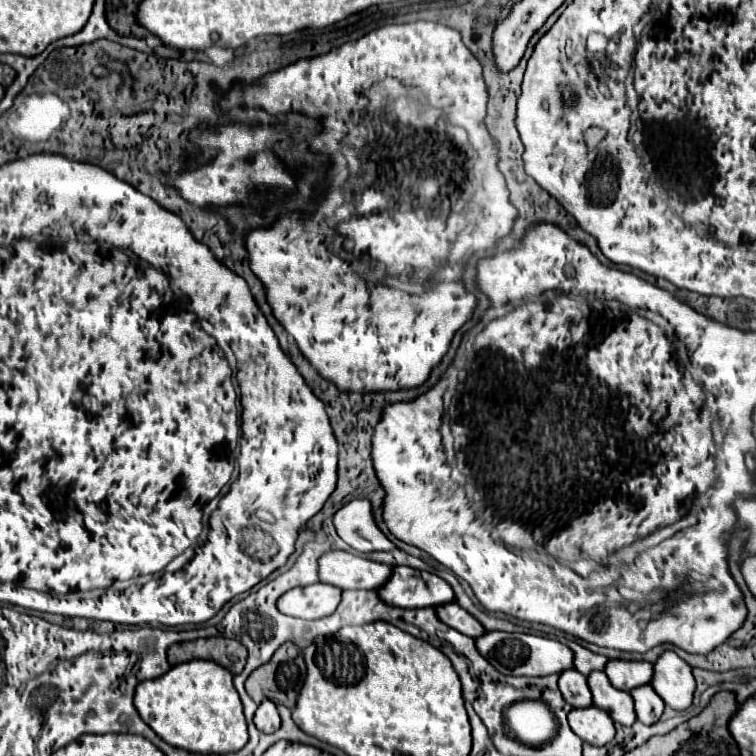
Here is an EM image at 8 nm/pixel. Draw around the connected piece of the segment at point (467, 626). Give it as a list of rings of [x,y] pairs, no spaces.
[[[448,603],[448,605],[444,605],[444,607],[436,607],[436,613],[438,613],[438,617],[440,617],[446,625],[454,627],[456,631],[460,631],[460,633],[464,633],[464,635],[468,635],[468,637],[472,637],[472,639],[478,639],[480,635],[486,633],[486,629],[478,623],[478,619],[474,619],[474,617],[472,617],[466,609],[462,609],[458,603]]]

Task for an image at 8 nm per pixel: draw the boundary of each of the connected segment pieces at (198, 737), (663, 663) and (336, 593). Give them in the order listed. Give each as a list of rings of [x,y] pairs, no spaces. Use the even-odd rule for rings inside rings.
[[[188,661],[172,667],[158,679],[138,683],[134,707],[152,731],[168,745],[200,755],[226,755],[248,743],[242,703],[232,683],[232,673],[214,661]]]
[[[664,651],[654,663],[652,687],[666,705],[682,711],[690,707],[696,689],[692,667],[674,651]]]
[[[314,583],[308,587],[294,587],[278,599],[278,609],[284,615],[300,619],[322,619],[332,615],[340,603],[342,591],[328,583]]]

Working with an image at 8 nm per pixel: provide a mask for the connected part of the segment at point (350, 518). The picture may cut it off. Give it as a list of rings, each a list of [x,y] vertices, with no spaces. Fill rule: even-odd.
[[[354,499],[346,503],[336,515],[334,525],[338,535],[360,553],[374,551],[392,551],[396,545],[384,535],[378,527],[372,511],[372,503],[368,499]]]

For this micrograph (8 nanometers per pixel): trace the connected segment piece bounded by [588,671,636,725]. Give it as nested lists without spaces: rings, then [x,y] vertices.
[[[592,671],[588,683],[594,697],[594,705],[598,709],[604,709],[616,723],[622,725],[632,725],[636,721],[634,701],[630,693],[612,687],[604,671]]]

